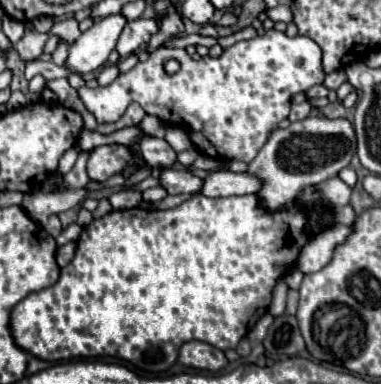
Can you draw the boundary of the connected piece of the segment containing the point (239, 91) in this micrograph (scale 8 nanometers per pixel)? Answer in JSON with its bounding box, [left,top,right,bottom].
[79,29,325,161]

